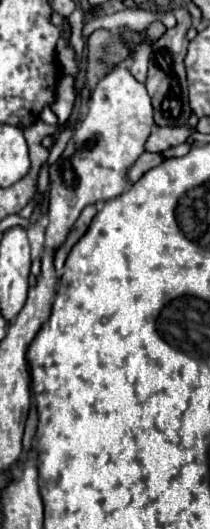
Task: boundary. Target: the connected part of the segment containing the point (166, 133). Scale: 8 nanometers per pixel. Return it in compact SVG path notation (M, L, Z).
M190 125L182 127L158 127L146 141L146 151L152 153L162 153L170 147L176 147L180 143L186 143L186 139L192 135Z

